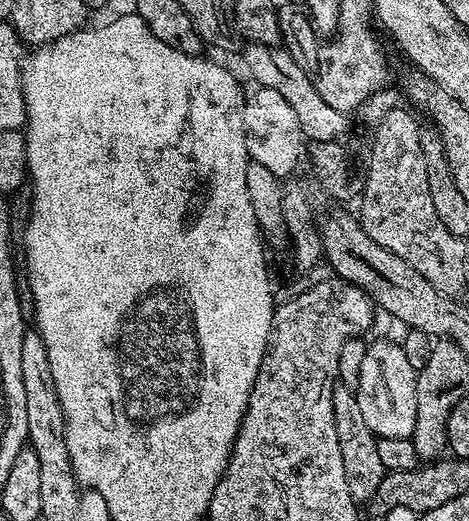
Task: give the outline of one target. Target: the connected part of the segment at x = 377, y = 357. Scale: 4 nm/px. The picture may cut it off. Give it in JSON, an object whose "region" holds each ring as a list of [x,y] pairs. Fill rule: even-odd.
{"region":[[[386,339],[374,342],[368,344],[366,355],[362,358],[359,386],[354,390],[362,418],[377,439],[409,439],[417,417],[417,369],[407,361],[403,345]]]}

